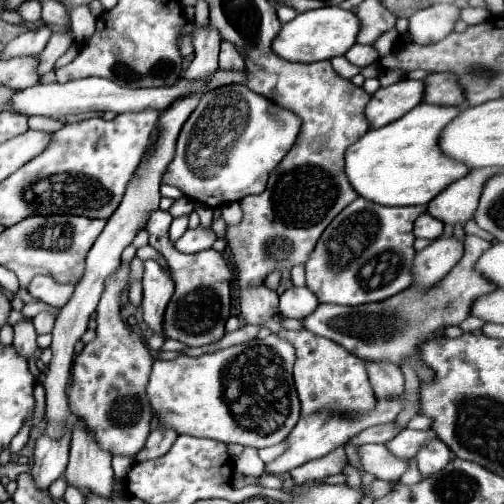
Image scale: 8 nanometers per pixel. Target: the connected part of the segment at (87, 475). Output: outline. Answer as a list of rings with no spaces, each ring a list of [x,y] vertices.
[[[75,422],[73,428],[73,438],[71,438],[71,456],[69,456],[69,464],[65,470],[65,478],[71,486],[77,486],[81,490],[87,490],[91,494],[97,494],[101,498],[111,498],[113,492],[113,468],[111,468],[111,456],[109,452],[101,450],[95,440],[89,438],[89,432]]]

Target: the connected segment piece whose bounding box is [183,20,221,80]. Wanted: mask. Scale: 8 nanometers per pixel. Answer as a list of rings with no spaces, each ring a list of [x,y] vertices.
[[[195,20],[191,24],[193,24],[191,42],[195,46],[195,58],[189,64],[183,78],[197,80],[197,78],[205,78],[213,70],[217,70],[217,56],[219,56],[221,36],[217,36],[217,30],[211,28],[211,24],[207,24],[203,28],[199,28]]]

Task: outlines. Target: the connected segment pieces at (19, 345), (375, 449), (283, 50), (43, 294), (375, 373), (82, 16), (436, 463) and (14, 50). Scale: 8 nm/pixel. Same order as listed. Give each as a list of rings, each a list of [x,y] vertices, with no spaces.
[[[31,322],[15,324],[15,338],[13,338],[13,348],[17,348],[19,356],[25,356],[25,360],[31,360],[37,352],[37,332]]]
[[[365,444],[361,448],[361,462],[369,474],[381,480],[399,482],[399,478],[409,470],[411,460],[401,460],[393,456],[389,448],[385,448],[385,444]]]
[[[339,6],[319,8],[297,14],[291,22],[283,24],[281,32],[273,40],[273,52],[289,62],[319,62],[319,60],[331,60],[335,56],[345,54],[353,44],[359,30],[359,20],[355,12],[343,10]]]
[[[37,276],[27,286],[27,292],[33,298],[43,300],[53,308],[61,308],[71,298],[73,288],[75,288],[73,284],[59,284],[59,282],[53,282],[49,276]]]
[[[367,362],[367,372],[377,398],[399,398],[403,394],[405,380],[399,366],[385,362]]]
[[[77,6],[71,10],[71,30],[77,44],[85,44],[95,32],[95,16],[87,6]]]
[[[433,438],[425,448],[421,448],[415,458],[421,476],[433,476],[441,472],[441,468],[445,468],[449,460],[451,460],[451,450],[445,448],[445,444],[437,438]]]
[[[39,24],[37,28],[29,28],[25,34],[17,36],[7,44],[3,50],[1,58],[11,58],[11,56],[29,56],[29,54],[39,54],[45,44],[49,42],[53,30],[49,24]]]

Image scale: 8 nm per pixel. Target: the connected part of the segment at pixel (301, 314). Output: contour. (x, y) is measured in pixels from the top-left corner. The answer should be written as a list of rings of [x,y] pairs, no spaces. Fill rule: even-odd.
[[[291,288],[287,292],[281,294],[279,298],[279,308],[281,308],[281,316],[283,318],[295,318],[295,320],[303,320],[305,316],[313,314],[317,310],[319,302],[313,296],[313,292],[309,292],[309,288]]]

